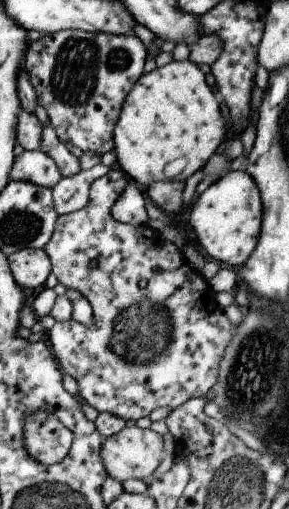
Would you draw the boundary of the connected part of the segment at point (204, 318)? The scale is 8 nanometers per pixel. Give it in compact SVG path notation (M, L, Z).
M112 167L108 174L97 178L90 187L90 202L87 207L79 211L60 215L57 218L54 232L50 240L46 243L44 250L51 260L51 272L58 279L62 286L66 286L66 290L75 290L82 293L88 299L93 308L95 323L91 327L77 323L76 321L66 321L56 323L49 330L49 339L54 356L61 370L73 376L78 384L78 394L81 401L89 406L93 406L101 412L111 412L112 414L121 416L125 421L138 420L143 416L148 416L152 410L156 408L172 408L175 409L187 400L208 396L215 386L218 376L220 361L222 360L226 345L232 338L234 327L230 320L226 317L223 308L217 301L217 293L212 288L209 281L203 276L201 271L195 269L184 256L184 252L176 247L172 242L166 241L160 231L150 227L147 224L136 226L128 223L118 222L112 216L112 207L118 200L118 197L124 192L126 185L130 182L126 174L118 167Z

